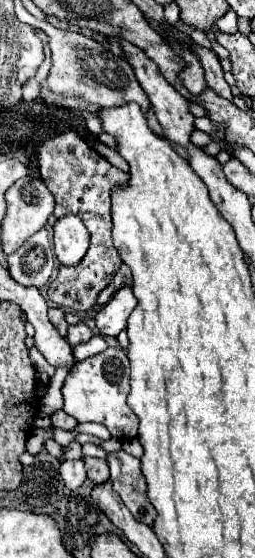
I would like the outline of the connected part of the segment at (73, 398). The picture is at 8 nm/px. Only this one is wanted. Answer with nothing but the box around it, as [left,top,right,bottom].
[63,347,139,439]

